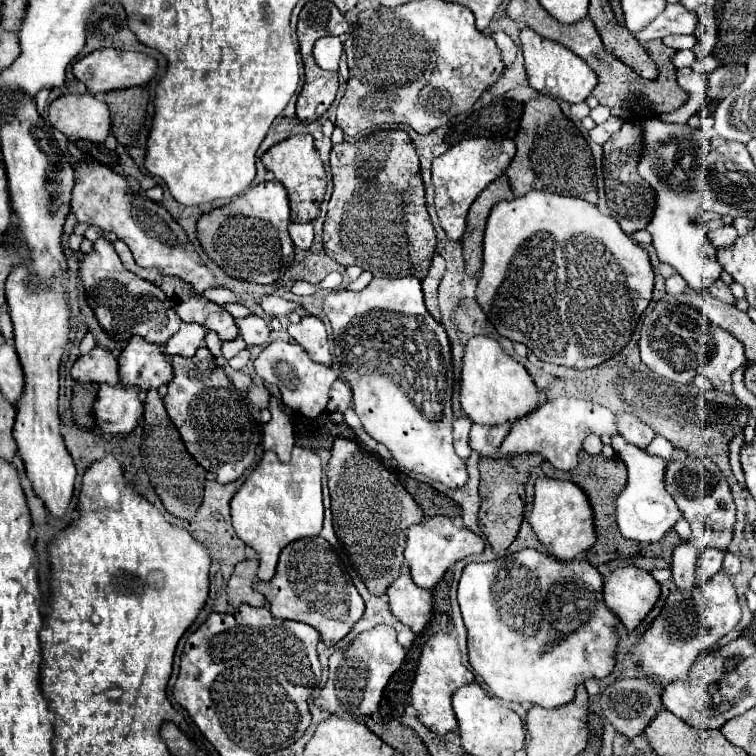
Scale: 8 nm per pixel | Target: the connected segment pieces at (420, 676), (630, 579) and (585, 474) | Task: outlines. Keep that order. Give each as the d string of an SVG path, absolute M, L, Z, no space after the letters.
M440 631L436 635L432 635L426 641L424 649L422 649L422 655L420 655L420 661L418 661L418 667L416 667L416 673L414 673L412 687L408 691L410 705L418 711L418 719L428 729L432 729L434 733L454 731L458 727L458 721L456 721L456 715L452 711L450 697L458 687L462 687L466 683L472 683L472 681L474 681L474 673L462 665L458 641L454 637L450 637L448 633Z
M618 567L604 577L604 603L626 629L636 629L658 597L658 581L644 569Z
M586 451L580 453L580 461L578 461L578 467L572 469L572 471L558 471L556 467L552 467L548 461L544 461L542 465L542 473L546 477L552 477L552 479L566 479L566 481L572 481L576 485L580 485L580 489L586 493L588 501L590 501L590 507L594 511L594 527L596 527L596 543L594 547L590 547L590 551L586 551L586 559L590 565L598 567L602 563L608 563L608 561L614 561L614 559L620 559L620 557L636 557L636 555L644 555L644 557L660 557L664 561L670 561L672 559L672 551L674 547L678 547L682 541L680 537L676 535L674 529L670 529L664 539L656 541L656 543L636 543L636 541L628 541L624 539L620 533L618 533L618 527L616 527L616 517L614 517L614 509L616 509L616 497L620 495L620 491L626 487L626 465L622 463L622 459L614 457L614 459L604 459L602 455L588 455Z

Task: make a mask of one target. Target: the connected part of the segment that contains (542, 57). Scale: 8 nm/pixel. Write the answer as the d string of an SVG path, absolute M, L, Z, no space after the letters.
M524 27L520 31L520 43L522 43L528 81L538 93L546 93L546 95L552 95L552 97L568 101L568 103L582 103L594 91L594 87L598 83L596 73L588 67L588 63L584 59L574 55L570 49L564 49L562 45L540 37L538 33L534 33L528 27Z

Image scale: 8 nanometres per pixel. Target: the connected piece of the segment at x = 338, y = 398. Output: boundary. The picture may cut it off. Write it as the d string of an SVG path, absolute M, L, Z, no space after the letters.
M338 379L332 389L330 389L330 401L328 401L328 411L340 411L344 413L352 405L352 389L346 381Z

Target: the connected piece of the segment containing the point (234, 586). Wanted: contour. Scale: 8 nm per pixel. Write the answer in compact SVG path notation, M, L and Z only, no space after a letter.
M248 559L248 561L242 561L236 565L234 573L232 573L232 579L228 581L228 603L238 607L242 603L248 603L248 605L254 605L254 607L264 607L266 605L266 599L264 595L260 595L258 591L252 589L252 583L256 579L256 571L258 571L258 559Z

